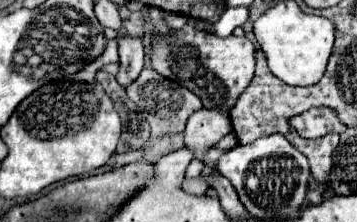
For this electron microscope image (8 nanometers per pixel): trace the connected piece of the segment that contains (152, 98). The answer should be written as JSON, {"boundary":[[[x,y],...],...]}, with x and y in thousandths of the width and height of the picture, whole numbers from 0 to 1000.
{"boundary":[[[406,302],[395,320],[395,338],[350,392],[350,410],[356,410],[356,437],[401,500],[401,518],[423,572],[423,617],[451,608],[451,599],[513,599],[524,536],[569,482],[563,446],[552,428],[541,428],[529,401],[513,401],[490,365],[462,356],[423,302]]]}

